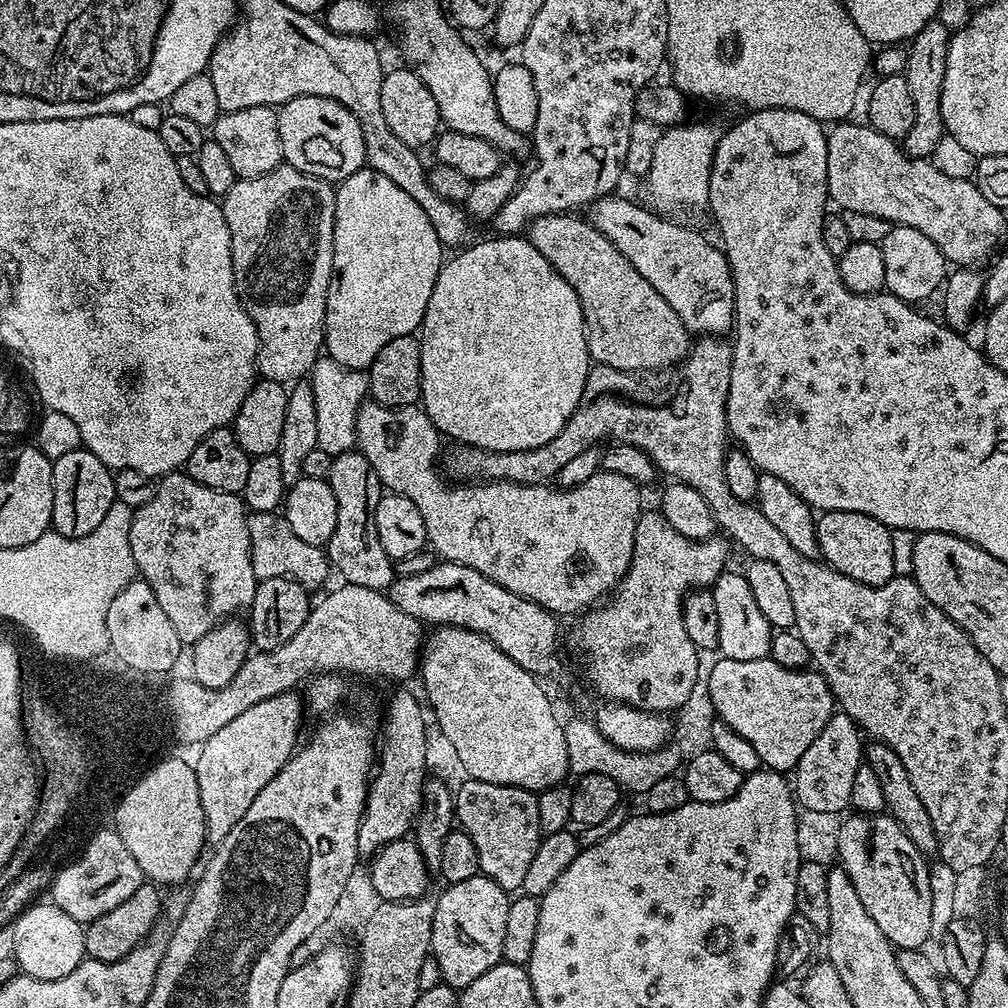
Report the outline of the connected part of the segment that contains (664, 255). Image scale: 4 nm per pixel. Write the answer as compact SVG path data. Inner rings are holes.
M620 194L603 196L591 205L590 222L666 298L670 310L678 314L689 333L724 334L727 328L729 331L736 315L736 299L732 271L723 251L702 233L683 228L675 219L665 218L641 204L623 200Z

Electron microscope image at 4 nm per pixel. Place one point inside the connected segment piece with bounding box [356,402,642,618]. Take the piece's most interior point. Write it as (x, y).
(561, 548)

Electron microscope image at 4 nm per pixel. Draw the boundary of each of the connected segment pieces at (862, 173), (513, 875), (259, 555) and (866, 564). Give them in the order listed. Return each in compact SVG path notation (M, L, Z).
M864 122L852 123L833 123L827 133L828 198L840 207L837 209L874 214L874 218L887 220L889 225L905 224L922 230L952 266L980 266L997 251L1005 213L982 198L975 182L946 178L927 159L907 155L886 134L878 134Z
M471 778L454 792L455 819L462 831L470 834L478 850L481 873L489 876L509 894L523 889L526 870L542 839L536 797L537 793L527 788Z
M252 512L248 518L250 530L250 546L252 547L252 565L257 581L270 578L286 578L289 576L294 582L303 584L309 590L315 590L330 573L327 551L321 546L310 546L310 542L302 542L294 530L290 530L290 522L286 522L283 515L273 515L271 512Z
M826 512L817 519L816 533L823 563L833 568L835 572L841 572L846 578L854 578L854 582L862 582L866 586L877 588L890 582L893 576L897 575L896 544L892 541L894 532L882 522L878 522L878 518L870 518L857 512Z

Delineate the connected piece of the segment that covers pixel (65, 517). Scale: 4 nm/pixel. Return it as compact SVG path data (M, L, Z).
M81 446L78 450L70 450L70 454L52 461L52 485L54 486L54 506L52 507L52 528L71 540L82 538L98 526L102 526L102 518L116 501L113 469L107 468L103 462Z

